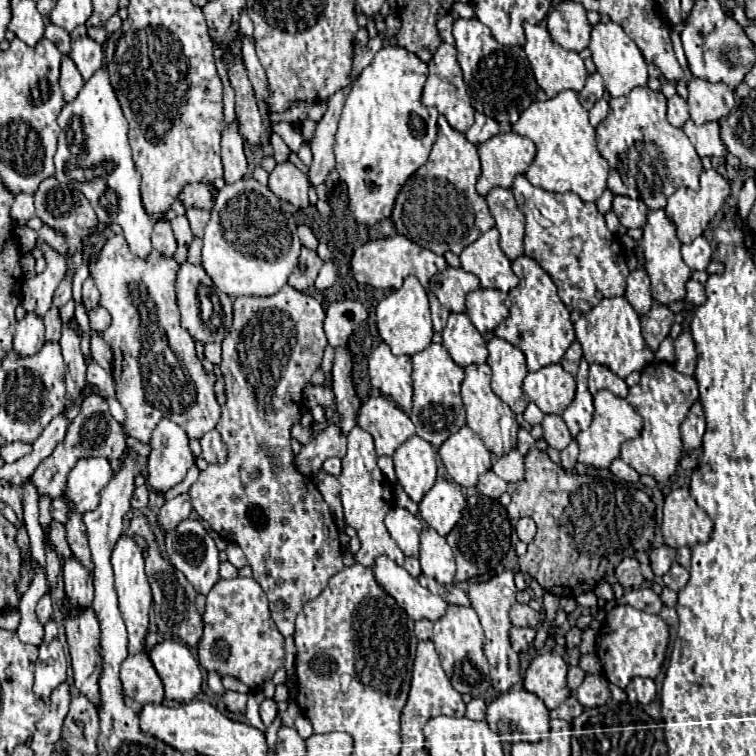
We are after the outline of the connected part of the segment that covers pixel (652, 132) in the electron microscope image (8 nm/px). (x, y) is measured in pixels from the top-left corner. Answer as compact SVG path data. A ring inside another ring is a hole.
M647 86L631 90L627 96L617 96L609 100L609 116L595 128L597 132L597 150L609 162L609 180L607 188L613 194L641 198L649 210L661 210L667 204L667 198L681 186L691 190L699 188L699 176L703 172L701 158L695 152L695 146L689 142L681 128L675 128L665 118L667 98L661 92L653 92Z

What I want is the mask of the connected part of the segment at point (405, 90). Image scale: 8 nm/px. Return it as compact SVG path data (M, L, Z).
M383 46L353 82L345 100L333 150L337 172L347 184L349 210L363 226L375 226L391 216L403 182L429 158L439 112L421 104L425 80L425 62L401 46Z

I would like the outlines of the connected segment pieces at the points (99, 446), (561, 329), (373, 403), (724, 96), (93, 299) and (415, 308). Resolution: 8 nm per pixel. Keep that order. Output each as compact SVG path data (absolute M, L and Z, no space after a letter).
M91 394L83 400L81 412L69 424L65 440L53 450L53 454L47 460L43 460L39 464L39 468L33 472L31 480L35 482L39 494L49 494L49 498L59 498L63 494L65 484L67 484L67 474L79 458L83 458L83 456L105 456L109 460L117 460L119 456L125 454L125 450L127 450L127 446L125 446L125 434L123 434L121 424L109 414L107 402L101 396Z
M519 256L513 260L513 270L519 278L519 286L509 292L509 316L495 328L495 336L517 346L527 358L527 368L535 372L561 360L565 350L575 340L575 328L569 320L569 310L557 296L557 286L553 284L551 276L533 258Z
M369 396L361 404L357 424L373 436L377 456L393 456L393 452L415 434L409 416L383 396Z
M691 78L687 84L689 90L689 114L691 120L699 126L705 122L719 122L727 118L727 114L735 108L733 90L723 82L707 82L699 78Z
M87 278L83 282L83 306L85 306L87 312L93 310L95 306L99 306L99 290L95 288L95 284L93 284L91 278Z
M407 276L399 290L385 296L377 304L375 314L377 314L379 336L383 338L385 344L389 344L389 348L395 356L401 356L401 354L413 356L431 344L433 328L431 328L431 316L429 316L429 300L427 300L425 288L421 286L421 282L415 276Z

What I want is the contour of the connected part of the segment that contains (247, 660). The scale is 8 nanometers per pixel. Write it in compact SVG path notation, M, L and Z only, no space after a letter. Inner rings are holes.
M237 576L219 580L207 594L203 624L205 630L199 644L199 662L203 668L215 670L221 676L235 676L251 690L271 680L273 674L283 668L285 640L269 616L265 592L253 578Z

